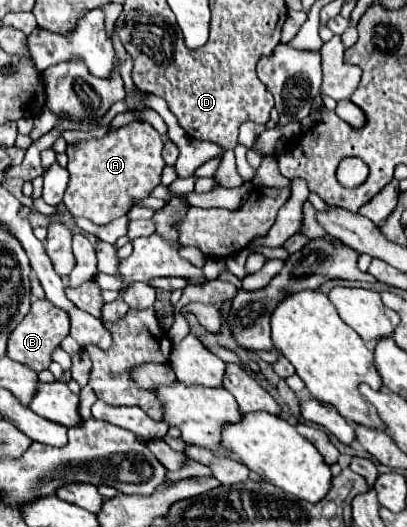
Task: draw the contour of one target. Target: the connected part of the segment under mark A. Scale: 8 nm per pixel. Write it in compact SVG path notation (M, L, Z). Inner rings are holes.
M134 121L118 131L106 133L102 139L90 139L80 145L68 145L68 173L70 183L64 195L64 205L78 219L86 217L98 225L110 223L128 213L132 199L148 197L150 191L160 185L160 175L164 169L162 159L162 135L144 121ZM78 153L84 163L78 163Z

